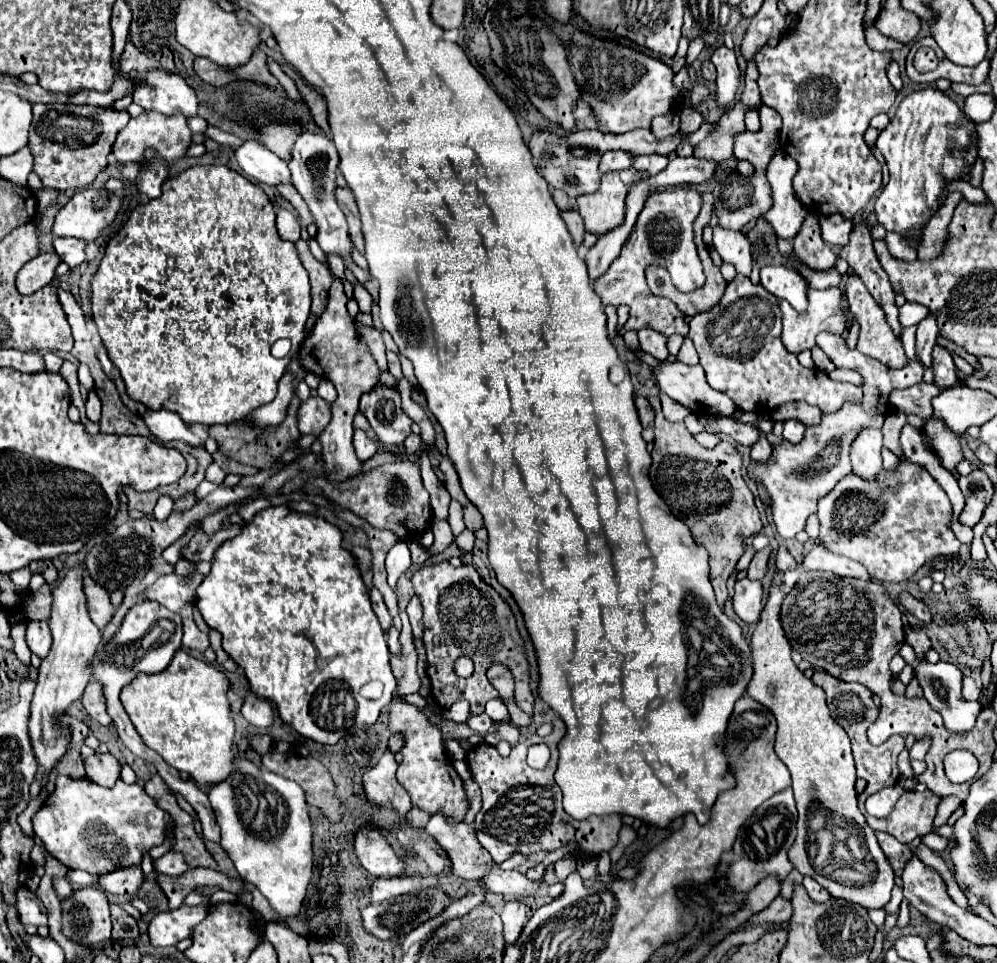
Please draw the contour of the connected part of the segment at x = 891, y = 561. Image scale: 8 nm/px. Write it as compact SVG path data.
M903 460L897 472L881 472L877 484L865 484L855 474L845 476L837 488L819 500L819 540L841 556L861 562L873 580L909 580L937 554L955 554L961 542L949 528L949 498L941 486L917 464Z

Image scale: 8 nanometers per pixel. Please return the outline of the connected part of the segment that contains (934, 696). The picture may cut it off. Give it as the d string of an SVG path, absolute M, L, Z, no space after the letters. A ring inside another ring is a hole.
M911 646L900 648L899 654L913 668L913 672L917 676L917 682L921 684L921 688L925 692L925 698L933 704L933 708L937 708L937 712L941 712L941 716L945 720L945 726L949 730L953 730L953 732L965 732L967 728L973 728L977 712L981 710L981 706L979 706L979 702L967 702L967 700L963 700L963 696L961 696L961 678L963 678L961 670L955 664L951 664L951 662L931 664L927 660L919 660Z

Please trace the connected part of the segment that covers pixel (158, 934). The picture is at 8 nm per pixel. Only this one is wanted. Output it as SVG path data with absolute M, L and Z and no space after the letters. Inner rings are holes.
M209 904L181 906L173 912L159 912L149 922L149 940L153 946L173 946L183 938L189 938L193 928L207 916Z

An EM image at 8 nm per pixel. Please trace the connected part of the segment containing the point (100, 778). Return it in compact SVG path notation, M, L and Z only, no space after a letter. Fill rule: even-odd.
M93 754L85 758L85 776L95 784L111 788L121 776L121 764L111 754Z

